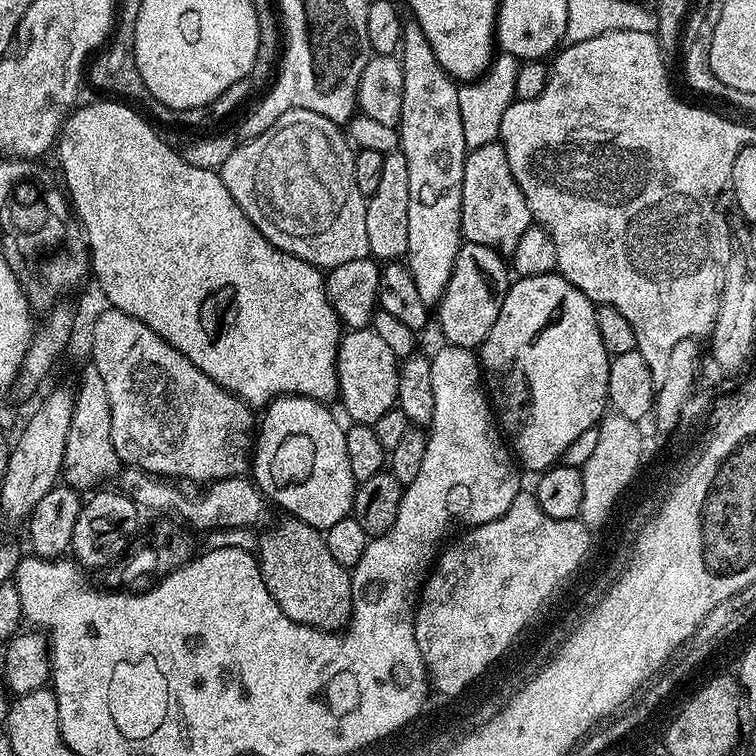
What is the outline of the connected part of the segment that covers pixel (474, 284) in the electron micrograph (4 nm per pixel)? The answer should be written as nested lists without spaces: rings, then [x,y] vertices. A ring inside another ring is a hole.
[[[461,243],[458,258],[454,258],[450,282],[434,312],[435,323],[436,320],[440,323],[440,332],[445,336],[443,339],[454,346],[479,349],[494,322],[498,322],[498,310],[502,310],[509,283],[510,268],[501,253],[490,246]]]

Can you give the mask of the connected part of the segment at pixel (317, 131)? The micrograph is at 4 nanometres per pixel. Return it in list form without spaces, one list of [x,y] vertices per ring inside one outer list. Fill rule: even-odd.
[[[291,108],[286,110],[258,138],[237,143],[220,169],[222,182],[230,190],[230,198],[238,202],[242,214],[254,222],[254,226],[269,242],[286,254],[294,254],[315,268],[331,270],[346,262],[365,259],[369,255],[366,242],[367,199],[354,182],[354,158],[356,152],[341,125],[314,110]]]

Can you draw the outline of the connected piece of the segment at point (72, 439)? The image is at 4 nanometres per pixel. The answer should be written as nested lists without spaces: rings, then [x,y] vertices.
[[[85,363],[80,372],[80,389],[74,392],[74,414],[70,418],[70,434],[66,434],[63,483],[77,490],[96,490],[107,480],[115,481],[122,465],[110,438],[110,394],[106,382],[94,363]]]

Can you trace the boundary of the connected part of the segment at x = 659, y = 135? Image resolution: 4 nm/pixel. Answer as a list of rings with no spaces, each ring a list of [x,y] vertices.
[[[618,30],[586,38],[586,42],[561,47],[551,61],[548,81],[541,94],[536,98],[513,100],[506,114],[502,114],[498,137],[498,143],[504,148],[506,162],[510,166],[510,174],[514,174],[514,182],[518,182],[526,198],[526,206],[530,206],[533,221],[552,236],[554,250],[558,254],[556,266],[560,275],[578,286],[578,290],[582,290],[582,294],[586,294],[586,298],[590,298],[593,304],[614,306],[614,310],[626,317],[634,330],[636,351],[642,354],[642,358],[646,358],[646,366],[650,366],[652,381],[657,386],[662,378],[666,378],[666,366],[674,346],[683,339],[707,337],[716,324],[723,292],[724,264],[728,264],[728,236],[720,222],[725,213],[716,216],[716,212],[712,212],[712,196],[716,196],[716,188],[724,184],[725,177],[731,178],[734,154],[738,154],[748,144],[744,141],[740,122],[735,119],[723,120],[716,112],[683,104],[668,85],[668,68],[664,61],[666,56],[660,49],[657,37],[651,32]]]

